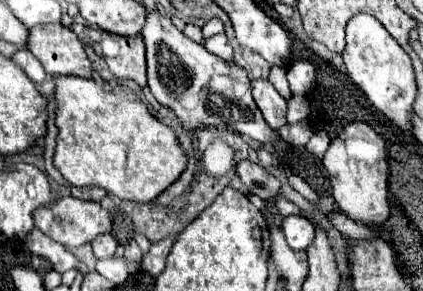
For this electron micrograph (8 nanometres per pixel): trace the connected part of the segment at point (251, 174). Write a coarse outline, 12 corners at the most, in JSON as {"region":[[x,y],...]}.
{"region":[[238,162],[236,174],[264,200],[280,194],[280,180],[262,166]]}

